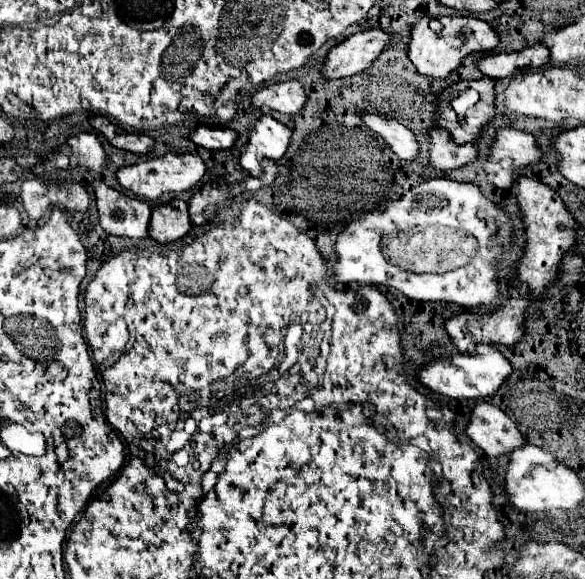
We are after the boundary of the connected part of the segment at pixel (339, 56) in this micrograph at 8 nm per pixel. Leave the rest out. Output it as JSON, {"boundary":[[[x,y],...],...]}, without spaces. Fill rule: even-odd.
{"boundary":[[[367,29],[347,37],[345,41],[337,43],[323,59],[321,77],[323,79],[341,79],[351,77],[363,69],[367,69],[375,57],[383,51],[383,45],[391,37],[381,29]]]}

